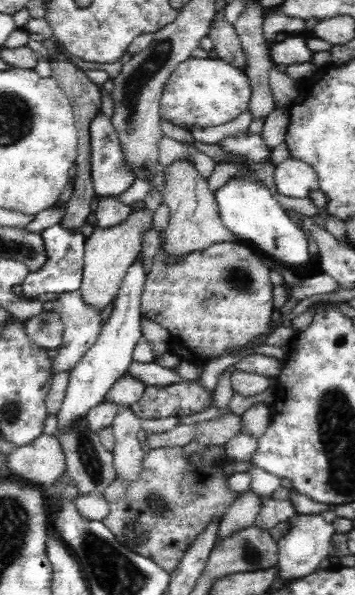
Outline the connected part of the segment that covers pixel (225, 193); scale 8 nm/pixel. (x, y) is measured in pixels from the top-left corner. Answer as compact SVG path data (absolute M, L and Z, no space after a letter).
M230 180L213 193L222 222L235 238L248 242L263 256L270 256L290 268L300 268L310 260L307 238L303 229L289 219L290 215L285 213L286 210L280 206L268 188L260 187L254 182Z

